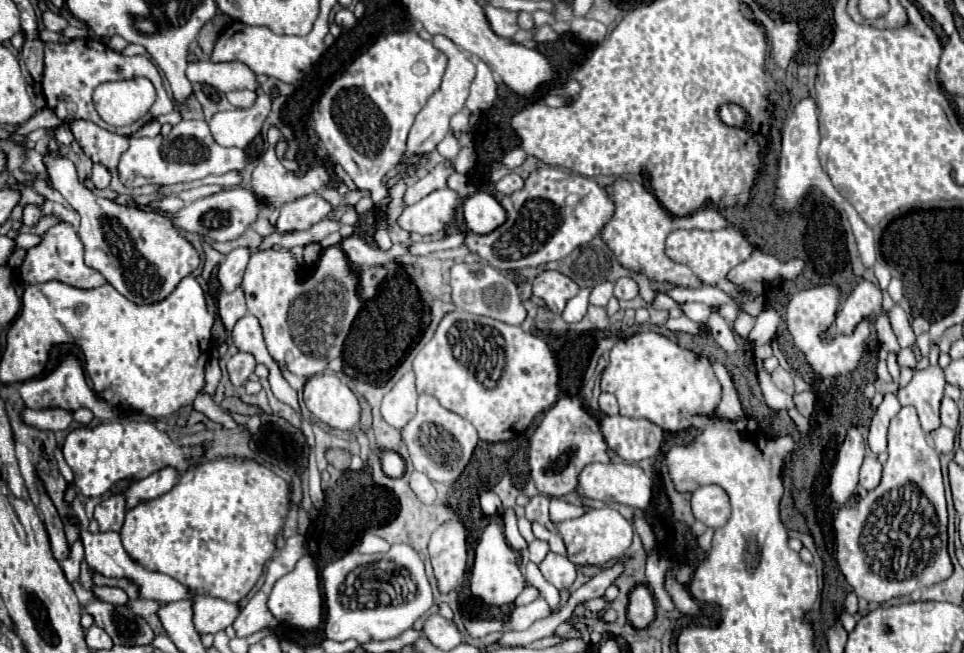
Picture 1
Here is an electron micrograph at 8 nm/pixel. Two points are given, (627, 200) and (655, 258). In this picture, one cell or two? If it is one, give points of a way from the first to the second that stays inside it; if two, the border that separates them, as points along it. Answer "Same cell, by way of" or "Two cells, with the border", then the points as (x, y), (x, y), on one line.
Same cell, by way of (640, 229)

